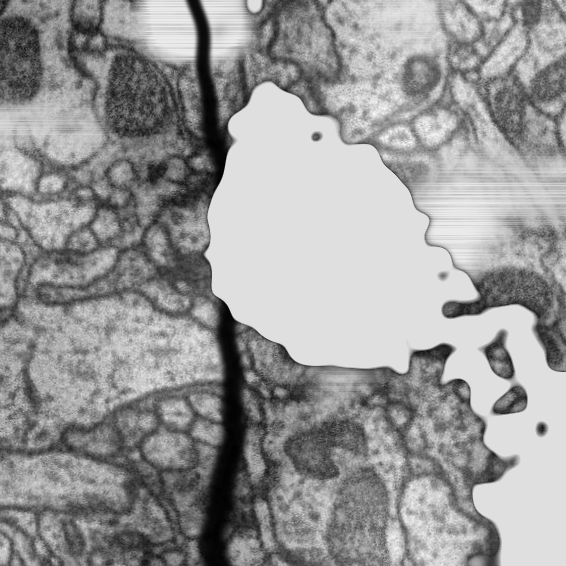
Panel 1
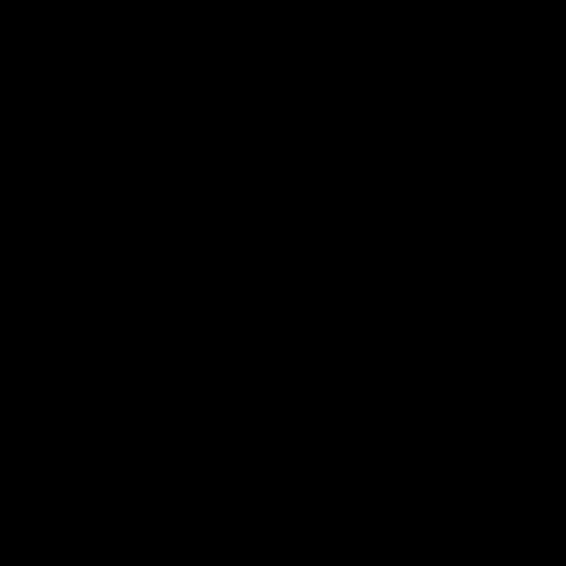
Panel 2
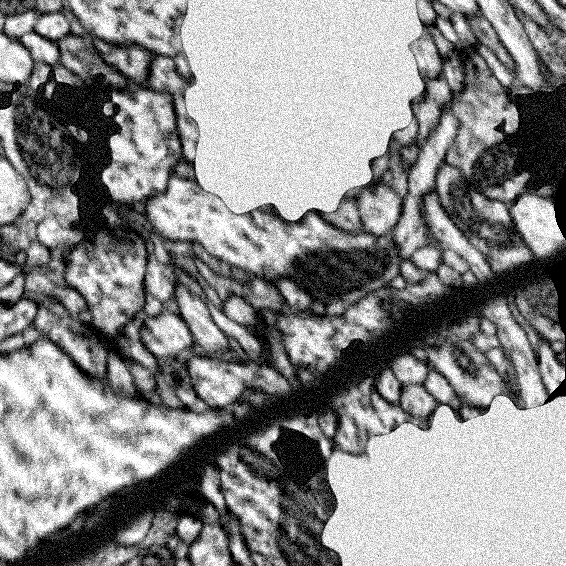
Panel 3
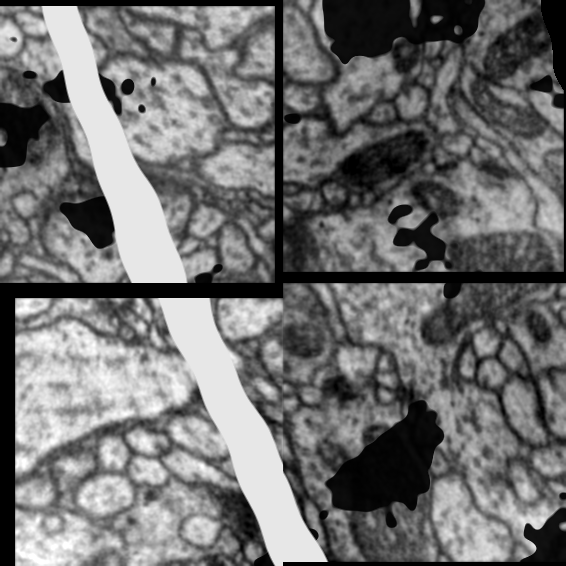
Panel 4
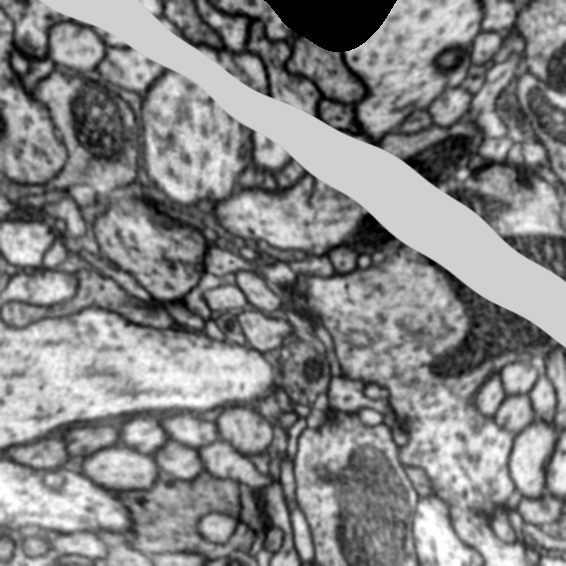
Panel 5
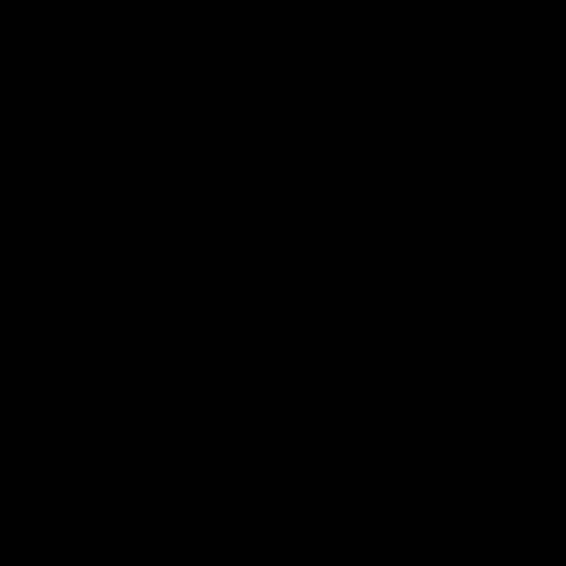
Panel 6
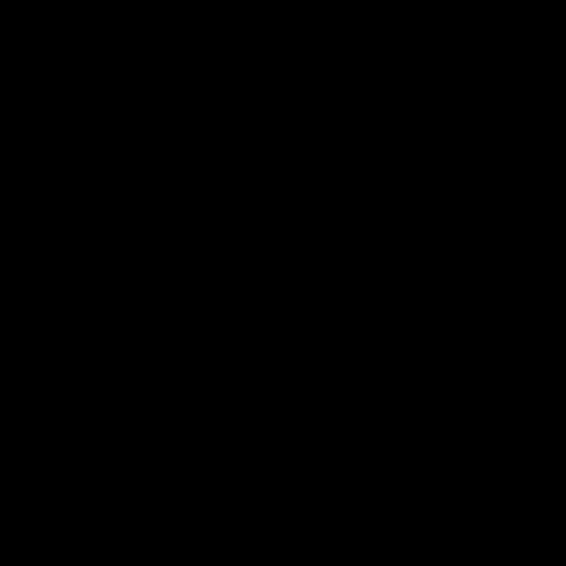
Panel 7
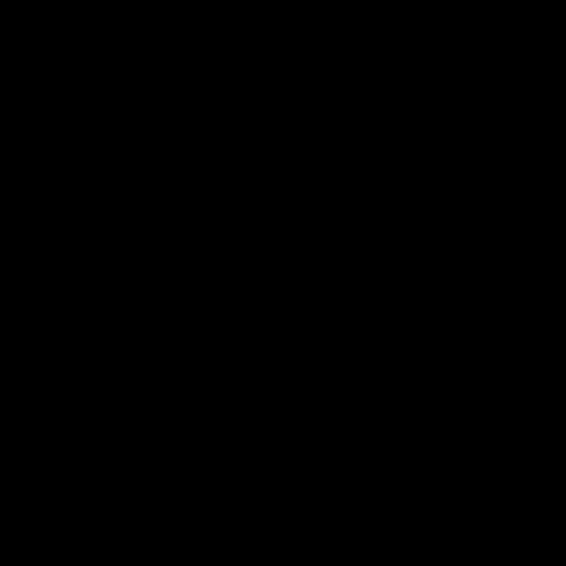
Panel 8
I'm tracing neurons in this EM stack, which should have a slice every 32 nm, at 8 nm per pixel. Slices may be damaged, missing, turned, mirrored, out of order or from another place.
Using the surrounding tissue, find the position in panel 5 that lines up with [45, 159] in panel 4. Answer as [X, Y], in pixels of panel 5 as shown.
[113, 162]

